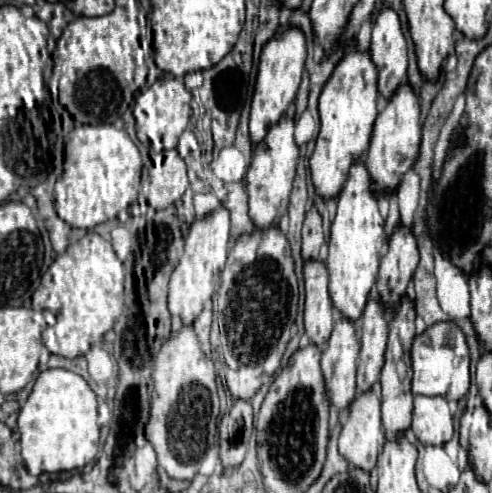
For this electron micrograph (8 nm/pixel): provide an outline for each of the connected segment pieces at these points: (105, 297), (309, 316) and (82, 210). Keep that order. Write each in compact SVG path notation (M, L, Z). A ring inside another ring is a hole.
M88 232L78 242L70 244L64 254L56 256L50 266L50 274L54 286L60 294L62 308L58 312L58 322L54 326L60 354L66 358L76 358L86 354L88 348L88 334L94 342L100 342L102 336L112 330L114 322L122 314L124 308L124 266L118 260L110 242L106 242L100 234ZM90 330L90 332L88 332ZM78 352L78 354L76 354Z
M306 260L304 284L306 284L306 308L304 328L312 344L324 346L334 326L334 306L328 294L328 270L322 260Z
M112 124L78 126L68 134L64 150L64 174L58 182L56 212L74 228L94 228L128 208L140 190L142 160L136 144L126 130L116 130Z

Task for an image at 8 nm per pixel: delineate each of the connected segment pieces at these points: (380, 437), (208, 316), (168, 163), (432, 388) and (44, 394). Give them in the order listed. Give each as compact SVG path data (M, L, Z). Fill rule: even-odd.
M374 390L356 394L356 398L348 406L348 418L344 418L340 438L338 438L338 448L342 450L342 456L350 462L350 466L372 470L376 466L376 456L384 440L386 436L384 436L382 418L380 418L380 398L376 396Z
M204 310L196 320L194 320L194 330L202 342L202 350L206 350L206 354L210 354L210 342L208 342L208 332L210 332L210 324L212 324L212 312Z
M166 150L162 154L162 164L150 172L150 192L148 204L154 210L168 208L178 202L188 188L186 164L176 150Z
M438 322L412 342L412 392L426 396L444 396L446 400L460 400L470 388L470 356L464 332L456 322Z
M48 368L40 372L20 410L18 430L22 458L30 474L84 468L98 454L100 426L96 394L80 374L64 368Z

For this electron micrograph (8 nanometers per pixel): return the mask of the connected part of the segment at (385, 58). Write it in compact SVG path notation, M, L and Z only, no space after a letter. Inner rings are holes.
M380 6L374 20L370 56L380 74L380 92L388 100L406 80L406 38L398 14L390 6Z

